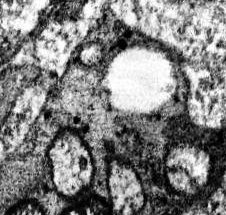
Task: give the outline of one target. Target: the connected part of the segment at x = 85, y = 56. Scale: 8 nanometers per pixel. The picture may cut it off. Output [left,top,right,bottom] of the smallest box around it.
[78,42,102,66]

